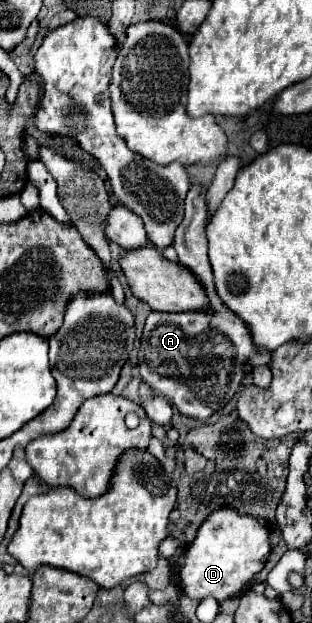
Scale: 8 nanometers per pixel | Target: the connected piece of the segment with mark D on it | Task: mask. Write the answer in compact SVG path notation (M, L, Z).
M234 509L214 511L198 529L194 543L184 553L184 565L180 569L182 589L190 599L204 599L212 595L216 601L238 597L242 589L252 583L270 555L270 529L252 515L240 515Z

